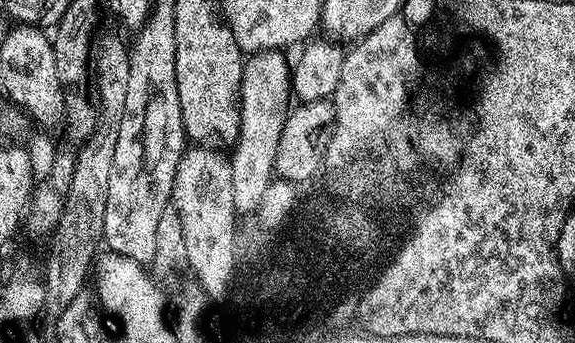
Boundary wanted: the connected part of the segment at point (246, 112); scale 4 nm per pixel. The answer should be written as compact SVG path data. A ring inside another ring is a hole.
M280 49L260 50L244 59L240 92L238 136L231 146L229 167L231 184L235 192L235 208L245 216L258 209L270 182L274 181L273 164L277 154L279 136L285 123L285 115L291 109L291 62Z

